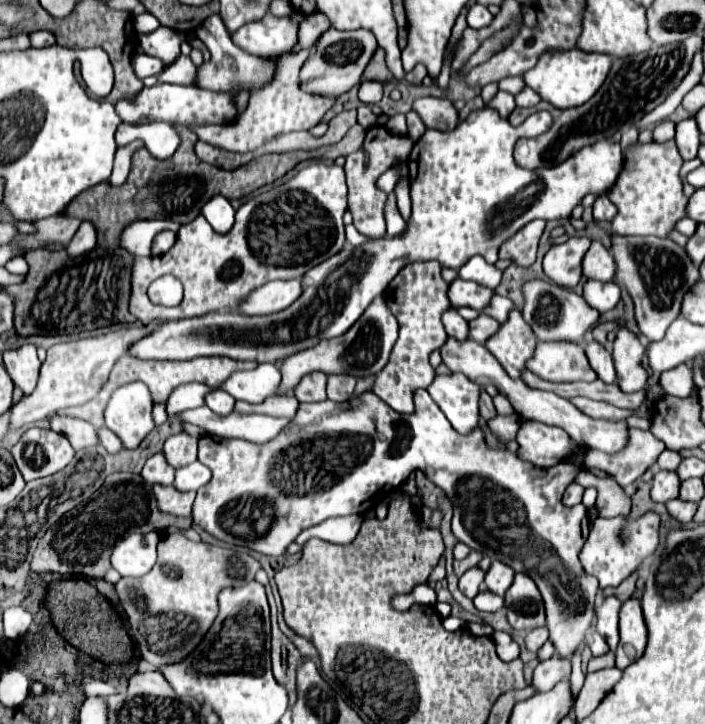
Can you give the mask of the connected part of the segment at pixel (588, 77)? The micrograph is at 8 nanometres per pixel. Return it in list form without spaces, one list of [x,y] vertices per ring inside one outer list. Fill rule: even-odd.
[[[580,48],[572,50],[548,50],[548,54],[540,56],[540,62],[524,72],[524,82],[530,86],[536,94],[540,94],[542,100],[550,102],[556,108],[574,108],[584,102],[588,102],[596,90],[602,86],[602,82],[608,76],[612,58],[608,54],[598,52],[584,52]]]

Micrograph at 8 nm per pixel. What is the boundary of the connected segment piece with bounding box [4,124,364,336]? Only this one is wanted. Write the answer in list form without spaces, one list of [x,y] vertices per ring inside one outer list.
[[[360,124],[352,126],[348,134],[330,148],[320,148],[312,152],[284,152],[284,154],[266,154],[260,156],[244,166],[240,172],[220,170],[216,166],[204,164],[196,158],[194,144],[196,134],[188,128],[180,128],[180,146],[172,158],[158,160],[150,156],[146,148],[140,148],[132,156],[132,166],[128,180],[122,186],[112,186],[102,182],[92,190],[84,190],[78,200],[78,218],[88,220],[94,224],[98,234],[98,244],[94,250],[86,252],[84,256],[70,258],[66,252],[28,252],[24,258],[30,264],[26,280],[18,286],[8,286],[8,290],[16,298],[16,316],[14,326],[16,332],[26,334],[68,334],[76,326],[110,326],[116,322],[136,322],[136,318],[128,312],[128,298],[130,298],[130,272],[134,264],[134,256],[120,248],[118,234],[124,226],[134,222],[136,218],[164,218],[174,222],[190,222],[194,220],[202,206],[216,194],[222,192],[224,196],[236,200],[238,190],[240,198],[272,184],[274,180],[282,178],[290,172],[298,162],[310,158],[338,158],[348,156],[356,150],[362,150],[364,142],[364,128]]]

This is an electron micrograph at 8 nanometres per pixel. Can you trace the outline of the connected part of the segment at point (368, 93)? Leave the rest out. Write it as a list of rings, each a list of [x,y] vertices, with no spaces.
[[[362,80],[360,88],[358,88],[358,98],[364,104],[376,104],[382,100],[382,84],[380,82],[370,82],[370,80]]]

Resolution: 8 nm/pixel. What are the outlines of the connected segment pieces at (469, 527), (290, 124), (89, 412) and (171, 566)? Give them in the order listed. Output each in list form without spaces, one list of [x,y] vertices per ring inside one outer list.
[[[370,390],[346,402],[304,402],[298,406],[290,424],[272,442],[254,444],[248,440],[206,434],[198,444],[198,460],[212,470],[212,480],[198,490],[192,510],[194,524],[222,542],[248,546],[266,556],[282,556],[288,544],[310,526],[336,516],[364,514],[378,506],[386,494],[403,485],[409,474],[418,468],[454,502],[452,532],[460,542],[490,558],[502,560],[512,568],[524,568],[536,582],[546,606],[548,640],[554,644],[560,658],[570,658],[580,650],[588,628],[594,624],[598,582],[590,574],[584,574],[578,560],[588,536],[588,510],[562,504],[564,490],[582,466],[564,460],[548,470],[540,470],[538,466],[516,458],[516,454],[504,446],[488,448],[482,426],[472,430],[472,434],[456,434],[426,390],[418,390],[414,396],[412,414],[392,410]]]
[[[298,50],[286,56],[280,56],[280,68],[276,68],[274,80],[262,88],[250,94],[248,108],[240,114],[240,118],[232,124],[226,126],[196,126],[192,128],[200,140],[220,146],[224,150],[236,150],[236,152],[248,152],[258,148],[260,144],[272,140],[274,136],[282,132],[292,132],[292,130],[308,130],[314,124],[322,122],[324,112],[334,104],[334,98],[320,98],[320,96],[310,96],[298,88],[298,72],[304,60],[308,58],[310,50]]]
[[[124,354],[122,358],[118,358],[118,362],[114,364],[112,372],[110,372],[110,378],[108,382],[102,386],[102,390],[98,392],[96,398],[92,398],[92,402],[86,402],[78,408],[68,408],[60,414],[70,414],[70,416],[78,416],[90,424],[94,424],[96,428],[104,426],[104,418],[102,418],[102,412],[112,396],[112,392],[122,386],[122,384],[128,384],[128,382],[134,382],[134,380],[142,380],[144,384],[148,384],[150,392],[152,392],[152,398],[154,402],[164,402],[168,400],[170,392],[180,386],[180,384],[188,384],[188,382],[202,382],[206,386],[212,386],[212,388],[218,388],[232,372],[236,370],[252,370],[256,368],[258,362],[238,362],[238,360],[232,360],[232,358],[220,358],[220,356],[214,356],[214,358],[194,358],[194,360],[184,360],[184,362],[160,362],[160,360],[140,360],[136,356],[130,356],[130,354]]]
[[[182,532],[166,534],[158,542],[156,566],[144,578],[120,578],[114,584],[140,656],[154,666],[186,658],[218,614],[218,592],[226,586],[252,582],[258,568],[260,562],[244,548],[210,548],[208,544],[190,542]]]

